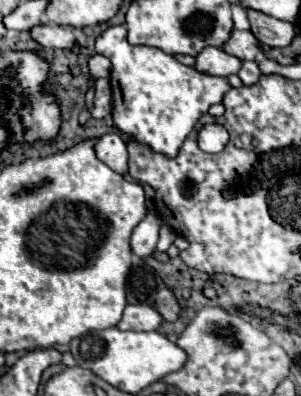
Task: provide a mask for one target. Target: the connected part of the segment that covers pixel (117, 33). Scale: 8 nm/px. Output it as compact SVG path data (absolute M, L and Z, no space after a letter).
M109 26L96 38L95 52L107 56L113 64L111 88L115 126L165 156L177 156L197 120L209 106L221 104L225 92L231 90L229 80L223 76L201 74L195 68L179 64L159 48L129 44L125 26Z

